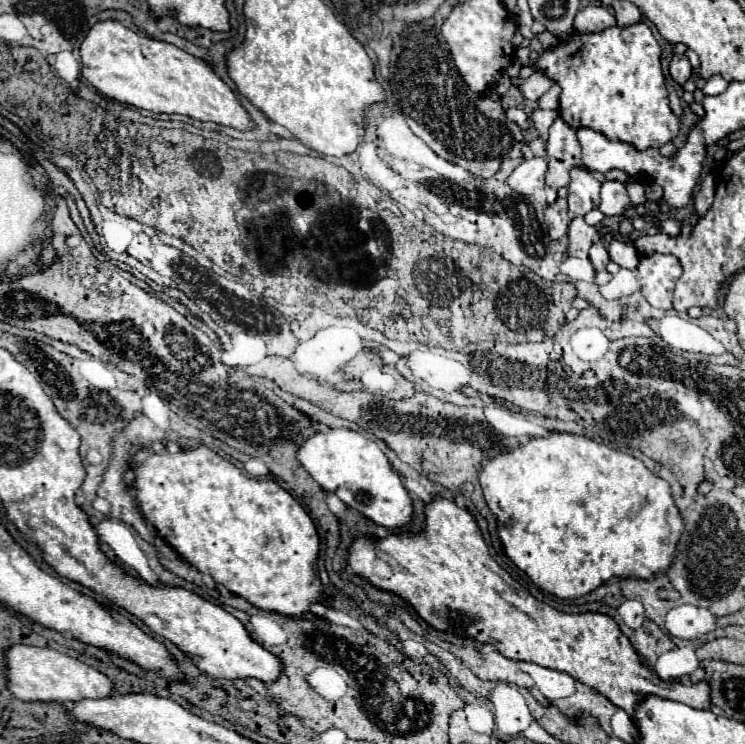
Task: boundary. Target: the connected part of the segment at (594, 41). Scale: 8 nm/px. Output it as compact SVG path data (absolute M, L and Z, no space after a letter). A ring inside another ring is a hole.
M637 22L629 28L605 28L601 32L573 32L569 38L561 40L549 50L529 54L529 68L545 74L555 84L561 86L559 96L559 118L571 128L591 128L607 136L609 140L619 140L635 146L637 150L659 148L665 142L673 142L679 134L679 118L669 108L669 94L665 88L665 76L661 70L661 46L653 38L647 24Z

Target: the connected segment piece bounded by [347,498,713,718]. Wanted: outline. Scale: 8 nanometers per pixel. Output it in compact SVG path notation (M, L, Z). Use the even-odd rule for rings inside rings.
M433 498L429 506L425 506L427 528L425 532L411 536L387 536L383 540L367 540L359 538L349 548L349 566L347 570L359 576L365 576L371 584L381 590L395 592L403 596L417 614L437 630L453 632L459 636L471 636L483 644L491 644L501 654L513 660L531 662L537 666L553 668L559 672L567 672L575 680L595 688L599 694L609 698L615 706L623 708L631 718L635 718L641 700L647 696L659 696L665 700L677 700L691 708L711 710L711 688L707 680L699 682L667 682L661 680L633 650L629 638L621 634L619 626L613 618L599 614L599 612L585 612L585 614L565 614L559 612L535 596L529 594L517 580L513 580L489 554L489 548L483 540L483 534L475 522L475 518L459 508L451 498Z

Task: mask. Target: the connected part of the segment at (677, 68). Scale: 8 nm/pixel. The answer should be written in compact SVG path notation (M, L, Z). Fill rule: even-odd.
M675 54L673 60L671 60L671 64L669 64L669 74L671 74L671 78L673 78L677 84L685 84L685 82L689 80L691 72L693 72L693 68L691 68L687 56L685 56L685 54L683 54L683 56Z

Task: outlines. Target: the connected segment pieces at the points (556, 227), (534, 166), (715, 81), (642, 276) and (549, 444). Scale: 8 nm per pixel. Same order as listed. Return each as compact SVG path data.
M557 198L553 204L549 204L545 208L545 220L549 224L549 234L553 234L555 240L567 234L567 226L571 222L571 216L567 210L567 198Z
M533 156L533 158L523 160L513 170L513 174L509 176L509 186L513 190L517 190L519 194L531 196L535 190L539 190L539 188L545 186L547 164L549 164L549 160L541 158L541 156Z
M711 78L711 80L705 84L703 94L705 94L705 96L715 96L717 92L723 92L725 88L727 88L727 84L721 82L721 78Z
M651 254L651 258L639 260L635 276L641 284L643 296L651 306L661 310L673 308L671 296L675 282L681 276L681 264L677 262L677 258L667 254Z
M551 434L545 438L531 438L525 446L519 446L515 450L509 450L497 458L485 460L483 462L483 470L481 470L481 488L485 494L485 502L489 504L489 508L493 510L493 514L497 516L497 528L499 528L499 538L503 542L505 554L545 592L555 594L557 598L579 598L589 594L591 590L599 588L601 584L605 584L611 578L643 578L643 580L651 580L655 576L665 576L667 570L671 568L673 560L675 560L675 550L677 550L677 542L681 538L681 534L685 532L685 520L683 514L679 512L679 508L675 506L673 494L671 494L671 486L667 480L655 476L639 458L621 452L621 450L613 450L609 446L597 444L585 436L577 436L577 434Z

